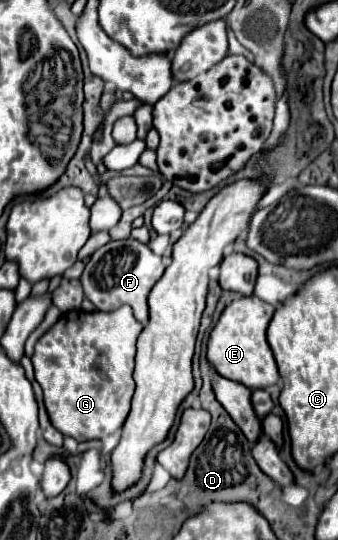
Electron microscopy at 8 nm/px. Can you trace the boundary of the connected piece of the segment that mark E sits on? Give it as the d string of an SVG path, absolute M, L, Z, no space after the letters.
M240 296L224 308L208 340L208 360L212 362L212 366L220 376L236 380L248 386L250 390L268 388L280 380L272 350L266 342L266 328L272 316L274 316L274 306L262 302L256 296Z

